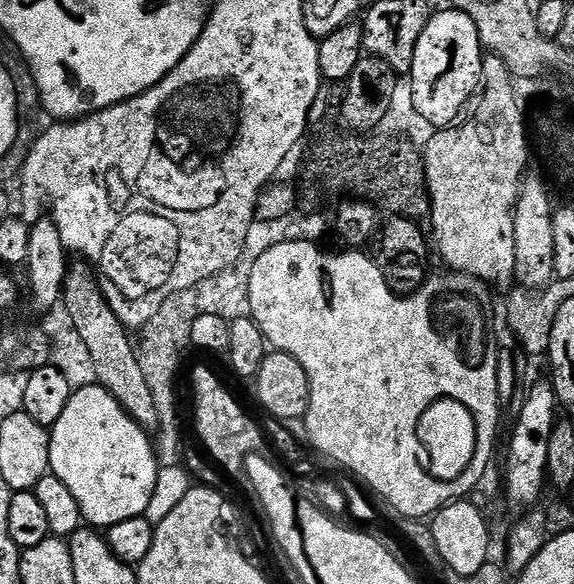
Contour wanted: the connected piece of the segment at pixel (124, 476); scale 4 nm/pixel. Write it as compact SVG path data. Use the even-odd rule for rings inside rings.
M95 383L71 392L64 415L60 415L52 427L50 473L72 491L87 526L109 527L145 514L152 491L156 491L156 475L160 468L155 446L151 438L149 441L146 437L149 437L147 432L139 428L103 385Z

